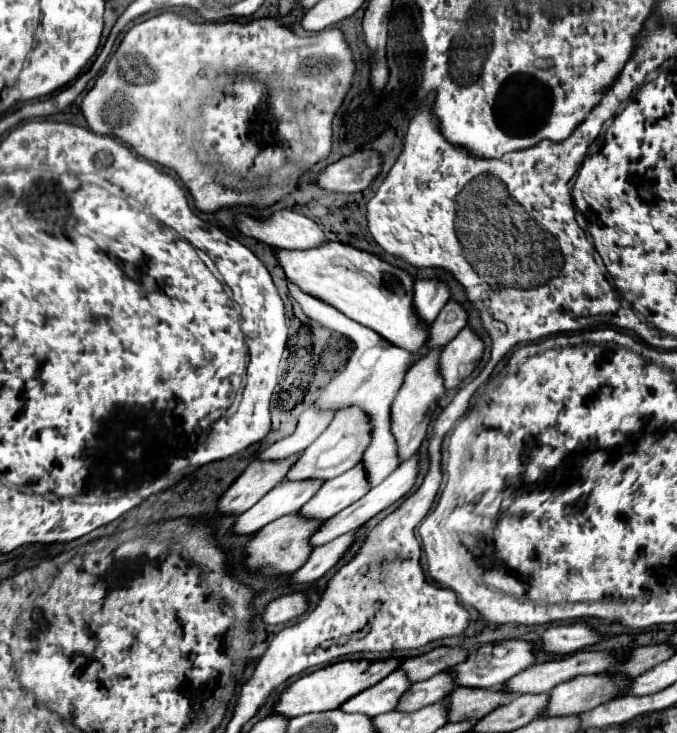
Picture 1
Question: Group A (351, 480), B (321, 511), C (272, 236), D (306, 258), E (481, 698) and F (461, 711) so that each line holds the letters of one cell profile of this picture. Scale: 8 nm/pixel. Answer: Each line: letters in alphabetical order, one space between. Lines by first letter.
A B
C
D
E F

